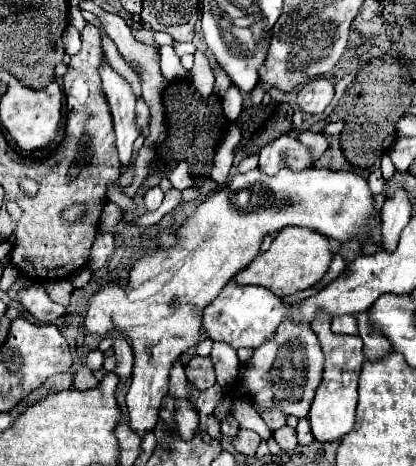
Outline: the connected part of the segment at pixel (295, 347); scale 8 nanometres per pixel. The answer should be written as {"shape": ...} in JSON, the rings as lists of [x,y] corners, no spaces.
{"shape":[[[285,320],[283,326],[279,326],[279,332],[255,350],[253,362],[247,368],[239,368],[237,378],[243,382],[243,390],[249,392],[255,402],[263,404],[263,408],[281,408],[291,416],[307,418],[321,372],[323,352],[311,324],[295,324],[295,320]]]}

